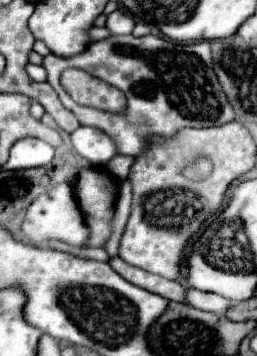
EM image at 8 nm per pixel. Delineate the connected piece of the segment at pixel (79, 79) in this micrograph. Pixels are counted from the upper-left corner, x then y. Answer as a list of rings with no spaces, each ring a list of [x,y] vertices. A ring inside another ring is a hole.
[[[65,70],[61,84],[73,100],[81,105],[95,106],[109,112],[123,112],[125,108],[125,98],[117,88],[107,86],[103,80],[97,80],[83,70]]]

